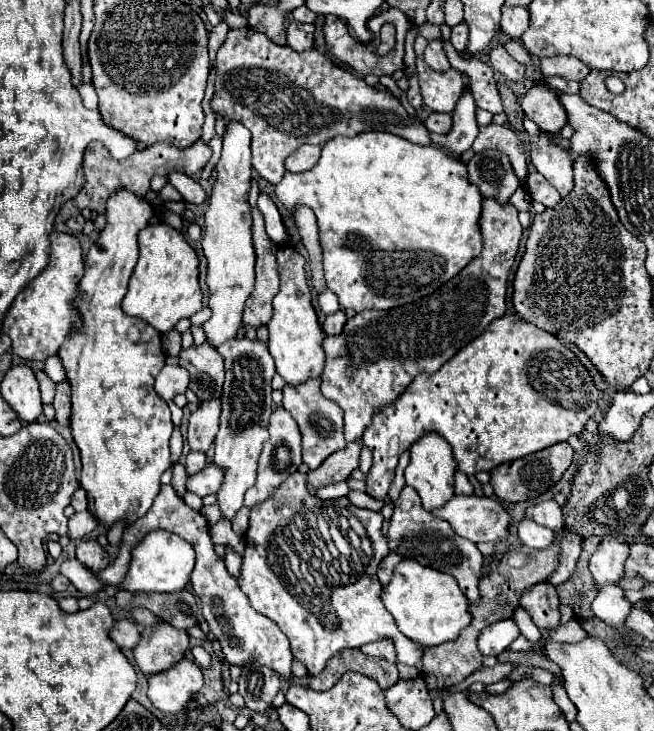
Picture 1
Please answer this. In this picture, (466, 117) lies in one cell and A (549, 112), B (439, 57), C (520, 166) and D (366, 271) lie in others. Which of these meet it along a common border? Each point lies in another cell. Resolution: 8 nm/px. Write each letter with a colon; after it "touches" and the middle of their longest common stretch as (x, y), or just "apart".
A: apart
B: apart
C: touches (476, 136)
D: touches (445, 149)

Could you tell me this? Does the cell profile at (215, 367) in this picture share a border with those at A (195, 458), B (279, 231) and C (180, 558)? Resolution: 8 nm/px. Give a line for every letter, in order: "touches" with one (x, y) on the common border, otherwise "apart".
A: apart
B: apart
C: apart

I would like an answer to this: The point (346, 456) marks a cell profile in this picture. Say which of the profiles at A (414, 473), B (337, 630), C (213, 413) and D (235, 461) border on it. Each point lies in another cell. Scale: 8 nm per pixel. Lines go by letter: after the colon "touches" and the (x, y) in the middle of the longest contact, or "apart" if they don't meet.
A: apart
B: touches (307, 484)
C: apart
D: apart

